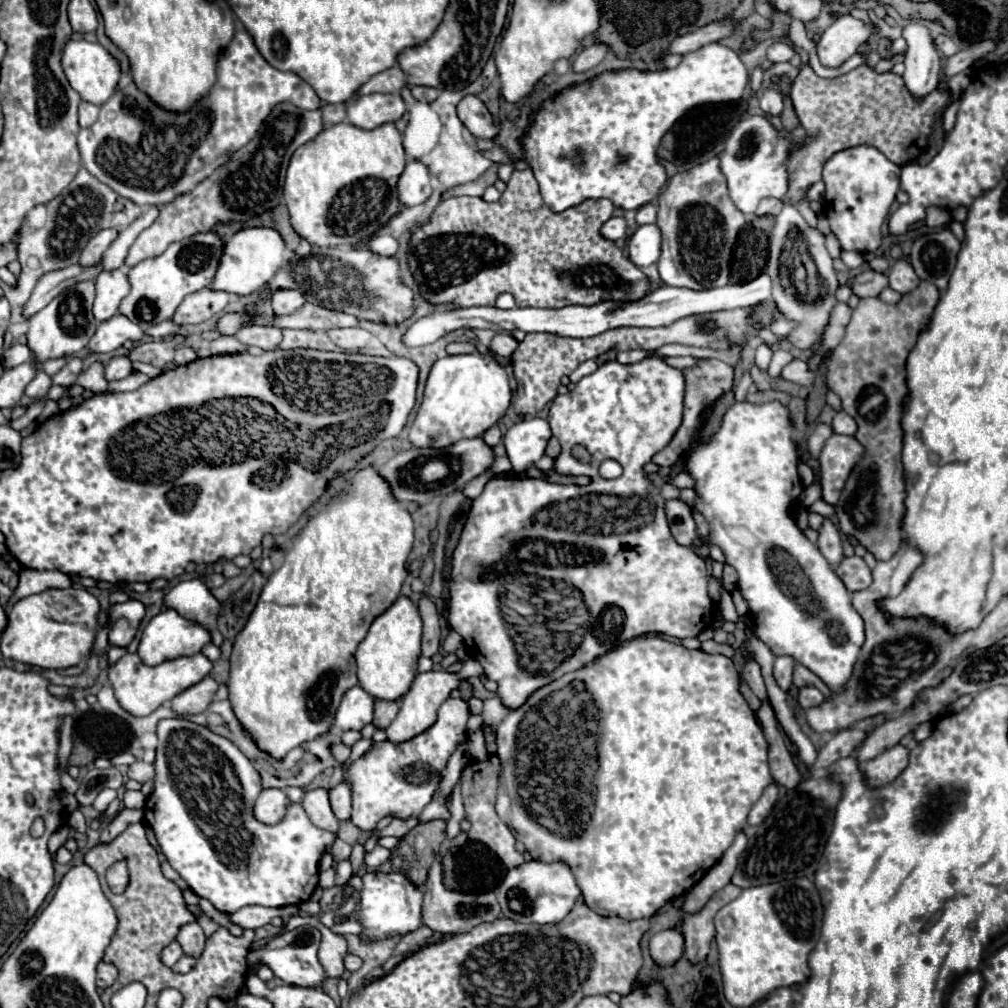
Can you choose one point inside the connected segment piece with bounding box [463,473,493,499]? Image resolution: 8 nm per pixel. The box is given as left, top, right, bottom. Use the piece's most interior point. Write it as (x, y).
(473, 489)

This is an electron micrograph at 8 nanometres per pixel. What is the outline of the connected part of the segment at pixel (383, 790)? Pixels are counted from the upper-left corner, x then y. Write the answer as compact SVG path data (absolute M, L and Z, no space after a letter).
M449 697L439 707L437 721L417 737L403 743L393 741L373 743L371 749L347 769L347 781L351 783L353 789L351 821L361 831L371 831L377 825L377 821L387 813L393 813L395 817L401 819L419 815L423 807L431 801L437 783L441 779L439 773L447 765L449 755L453 753L457 743L465 739L467 719L469 719L467 703L461 698Z

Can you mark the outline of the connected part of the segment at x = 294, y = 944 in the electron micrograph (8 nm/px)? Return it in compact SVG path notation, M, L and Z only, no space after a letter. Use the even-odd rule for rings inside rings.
M297 927L295 931L287 931L285 935L273 939L265 949L261 951L249 951L247 953L247 963L253 965L255 961L265 963L273 969L275 977L279 977L281 981L289 983L289 985L297 985L297 987L323 987L327 977L325 977L325 969L317 959L317 949L321 943L321 933L315 927Z

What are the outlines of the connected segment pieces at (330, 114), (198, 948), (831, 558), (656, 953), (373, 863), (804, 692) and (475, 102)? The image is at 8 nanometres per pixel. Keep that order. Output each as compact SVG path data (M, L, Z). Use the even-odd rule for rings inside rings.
M335 103L335 105L325 105L323 107L323 121L327 125L335 125L341 121L347 121L347 113L345 113L347 105L345 103Z
M193 921L193 923L185 923L185 925L179 929L177 941L179 941L179 945L183 947L183 951L185 951L187 955L199 957L201 951L203 951L203 947L205 947L207 937L205 937L203 929L199 927L199 923Z
M829 517L823 519L823 525L819 529L819 541L817 547L821 555L835 567L843 559L843 549L841 549L841 539L839 539L839 529L831 523Z
M679 929L655 933L649 941L649 949L651 949L651 957L659 965L671 965L683 953L683 935Z
M375 847L369 855L365 855L365 863L367 863L367 867L373 871L373 869L377 869L381 863L385 863L387 859L389 859L389 849L383 849L383 847Z
M801 687L801 689L799 689L799 705L801 705L803 709L815 707L815 705L819 705L823 699L825 699L823 693L821 693L819 689L815 689L815 687Z
M465 95L457 105L457 117L476 138L494 139L499 132L487 107L473 95Z

